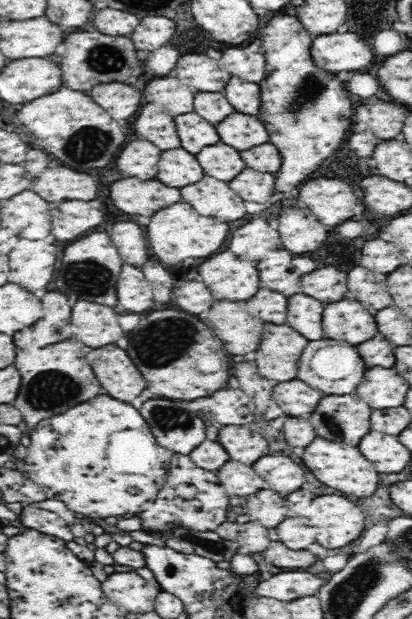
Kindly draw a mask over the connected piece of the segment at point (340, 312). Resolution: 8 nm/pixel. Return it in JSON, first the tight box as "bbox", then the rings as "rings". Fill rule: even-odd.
{"bbox":[322,300,378,345],"rings":[[[340,300],[324,308],[322,332],[324,338],[348,338],[348,342],[359,345],[378,334],[376,320],[364,310],[362,302]]]}

